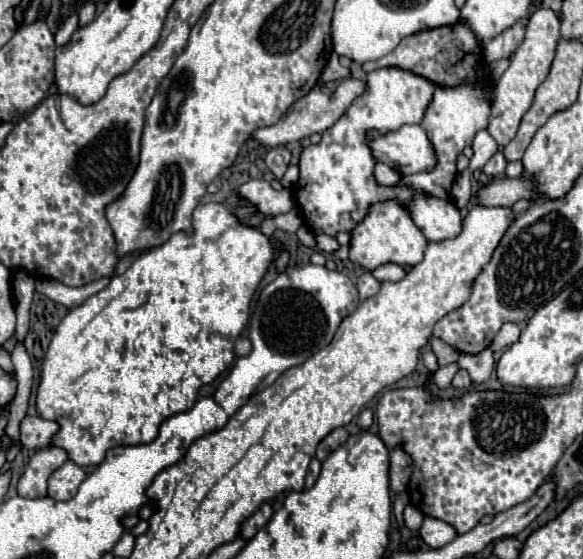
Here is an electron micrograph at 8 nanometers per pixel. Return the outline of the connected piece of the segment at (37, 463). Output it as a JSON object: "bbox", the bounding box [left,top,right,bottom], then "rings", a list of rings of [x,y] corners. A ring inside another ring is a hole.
{"bbox":[17,447,67,497],"rings":[[[45,447],[37,451],[19,479],[17,491],[21,497],[45,497],[51,473],[67,461],[67,453],[59,447]]]}

